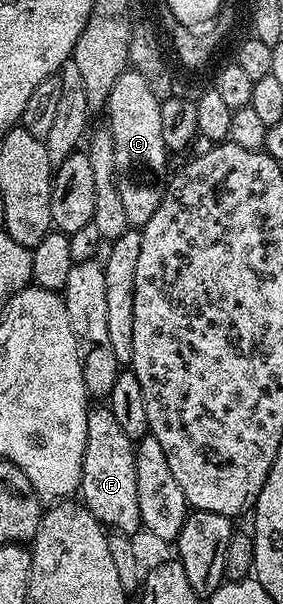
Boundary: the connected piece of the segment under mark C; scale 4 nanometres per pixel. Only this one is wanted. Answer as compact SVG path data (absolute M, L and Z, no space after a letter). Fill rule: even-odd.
M127 68L115 80L107 103L109 122L107 128L115 140L115 188L123 199L123 209L127 212L130 227L140 228L155 216L155 208L165 195L167 179L171 174L168 166L171 151L163 144L163 131L159 121L162 99L151 92L147 80L138 70Z

